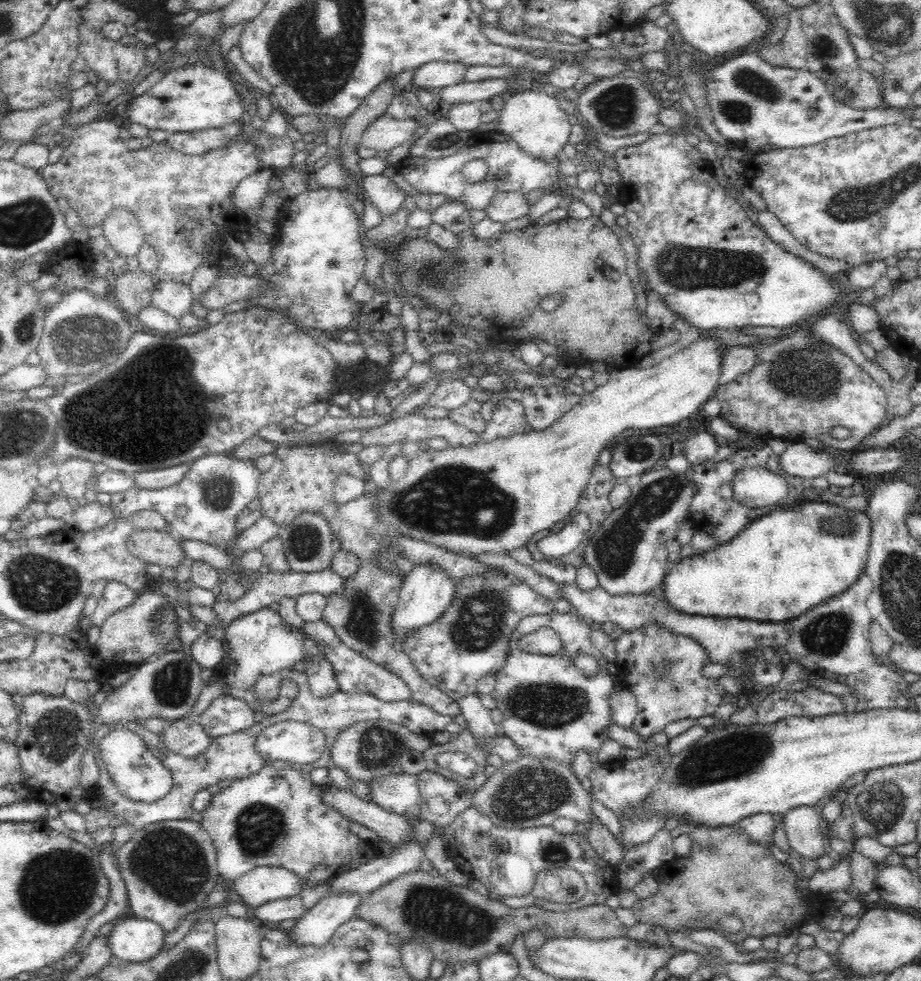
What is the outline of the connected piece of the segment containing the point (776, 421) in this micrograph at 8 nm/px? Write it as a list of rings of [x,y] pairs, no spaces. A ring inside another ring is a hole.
[[[806,324],[800,328],[802,330],[792,332],[790,336],[784,336],[776,342],[768,341],[754,345],[758,353],[756,366],[750,372],[738,376],[732,382],[719,385],[716,389],[715,397],[721,404],[719,416],[738,429],[756,434],[763,440],[780,438],[788,444],[816,439],[824,446],[851,450],[881,428],[883,419],[888,415],[886,392],[840,350],[829,346],[828,343],[815,340]],[[836,426],[850,429],[850,438],[832,438],[830,432]]]

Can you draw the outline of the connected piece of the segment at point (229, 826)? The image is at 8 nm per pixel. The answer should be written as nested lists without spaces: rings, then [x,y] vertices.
[[[267,763],[257,774],[232,780],[228,788],[211,796],[210,805],[202,811],[202,828],[212,840],[217,855],[219,873],[237,881],[257,866],[275,866],[291,870],[299,878],[303,888],[322,884],[328,878],[337,877],[352,868],[378,857],[377,845],[355,836],[350,829],[351,821],[324,803],[324,786],[311,782],[302,770],[276,769]]]

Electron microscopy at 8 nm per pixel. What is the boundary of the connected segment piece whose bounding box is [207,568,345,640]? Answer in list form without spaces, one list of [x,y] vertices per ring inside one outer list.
[[[330,568],[322,572],[312,573],[291,571],[280,573],[278,571],[270,571],[268,574],[259,575],[259,577],[254,580],[254,584],[247,589],[240,599],[234,602],[229,602],[228,599],[217,603],[214,602],[211,608],[215,612],[216,618],[220,620],[220,624],[222,624],[222,626],[216,629],[214,629],[212,626],[209,626],[207,627],[207,631],[213,634],[214,638],[222,640],[225,635],[224,628],[228,627],[228,624],[230,624],[232,620],[236,620],[238,616],[250,614],[263,608],[268,608],[272,604],[278,605],[280,600],[285,599],[286,597],[296,598],[301,594],[308,593],[320,593],[326,597],[328,594],[334,594],[334,592],[342,592],[344,584],[345,579],[336,574],[336,572],[333,572]]]

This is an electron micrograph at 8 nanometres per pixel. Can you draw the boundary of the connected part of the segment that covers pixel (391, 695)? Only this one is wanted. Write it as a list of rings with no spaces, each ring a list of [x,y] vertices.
[[[322,619],[316,622],[305,622],[302,631],[308,635],[308,638],[314,640],[318,649],[322,651],[324,659],[328,659],[328,664],[332,665],[332,673],[338,683],[338,690],[345,693],[369,694],[382,702],[410,699],[410,689],[399,676],[373,663],[370,659],[366,659],[362,654],[345,647],[342,641],[336,637],[336,631]]]

